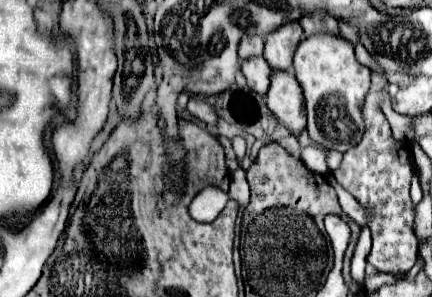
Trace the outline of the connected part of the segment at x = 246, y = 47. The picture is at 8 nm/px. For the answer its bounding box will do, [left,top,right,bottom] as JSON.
[238,36,264,60]

